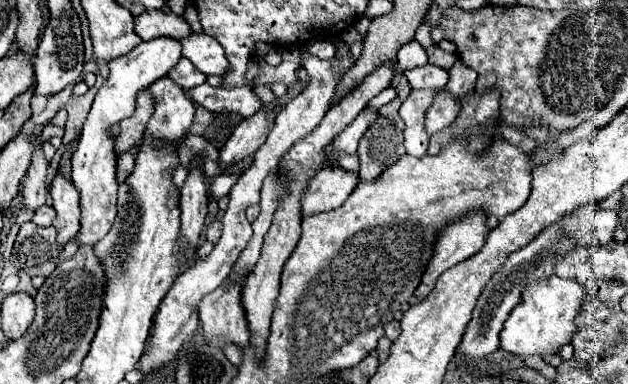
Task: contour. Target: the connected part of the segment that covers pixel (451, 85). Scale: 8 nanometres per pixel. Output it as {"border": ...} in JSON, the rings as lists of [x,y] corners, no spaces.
{"border":[[[457,60],[451,68],[451,78],[445,86],[445,90],[451,90],[455,98],[461,98],[469,92],[473,92],[473,74],[469,74],[469,66],[463,66],[461,60]]]}

